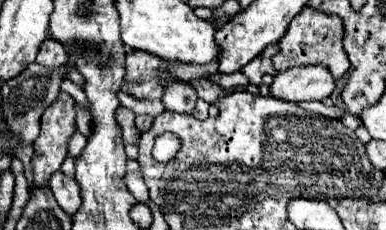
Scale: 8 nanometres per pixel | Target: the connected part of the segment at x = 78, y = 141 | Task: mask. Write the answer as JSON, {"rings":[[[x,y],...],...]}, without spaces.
{"rings":[[[75,132],[75,136],[73,136],[71,142],[69,142],[69,154],[71,154],[73,158],[79,158],[81,152],[83,152],[83,148],[85,148],[85,144],[87,144],[87,140],[83,138],[83,134]]]}

